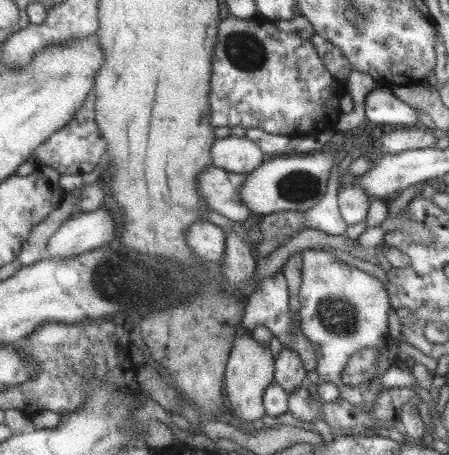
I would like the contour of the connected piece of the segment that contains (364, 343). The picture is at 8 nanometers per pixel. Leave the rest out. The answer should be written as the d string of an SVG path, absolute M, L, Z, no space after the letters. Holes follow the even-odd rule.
M305 249L300 255L302 267L298 292L298 328L314 350L314 379L335 384L340 397L355 408L370 408L382 390L381 376L397 360L399 350L397 340L389 335L387 328L387 314L392 306L385 285L371 274L347 265L324 249ZM361 347L378 350L376 373L371 380L359 386L343 384L340 374L346 360Z

